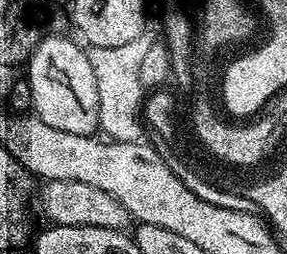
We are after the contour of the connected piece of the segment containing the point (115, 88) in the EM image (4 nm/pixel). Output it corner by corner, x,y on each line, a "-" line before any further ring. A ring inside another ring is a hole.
146,29
135,37
135,41
127,41
127,45
107,45
106,47
89,47
89,60
91,61
91,73
95,73
95,85
99,89
99,117
97,122
102,132
106,131
109,137
137,137
143,129
142,104
146,98
146,88
142,86
139,77
139,65
146,55
147,49
155,42
152,30

